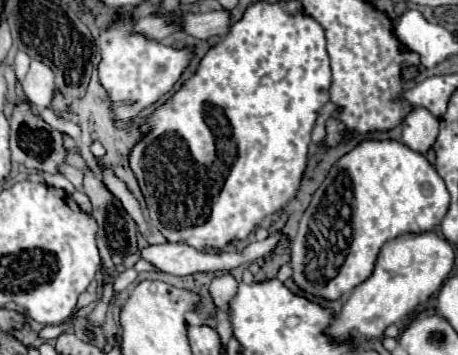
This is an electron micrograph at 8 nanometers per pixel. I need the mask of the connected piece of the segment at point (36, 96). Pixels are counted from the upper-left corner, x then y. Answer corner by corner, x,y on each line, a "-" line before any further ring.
32,62
28,74
22,80
22,90
32,104
52,110
52,100
56,98
54,72
44,62

